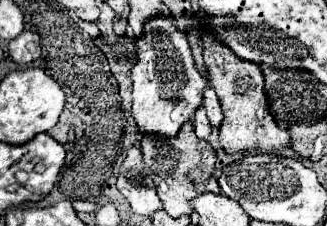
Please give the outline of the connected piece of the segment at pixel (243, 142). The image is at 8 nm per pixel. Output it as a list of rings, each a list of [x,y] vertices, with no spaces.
[[[203,40],[203,60],[225,114],[219,128],[221,148],[227,154],[273,154],[287,148],[291,144],[289,134],[277,126],[267,108],[261,68],[245,60],[237,60],[237,56],[233,56],[233,52],[223,44],[217,44],[217,40]]]

